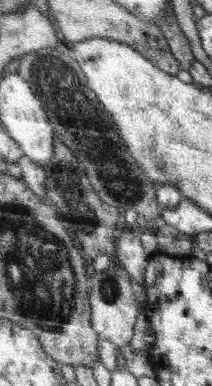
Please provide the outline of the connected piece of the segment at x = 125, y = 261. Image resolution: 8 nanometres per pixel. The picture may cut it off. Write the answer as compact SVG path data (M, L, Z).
M138 231L120 234L117 242L116 260L133 275L135 282L145 285L144 271L147 265L148 255L140 242Z

